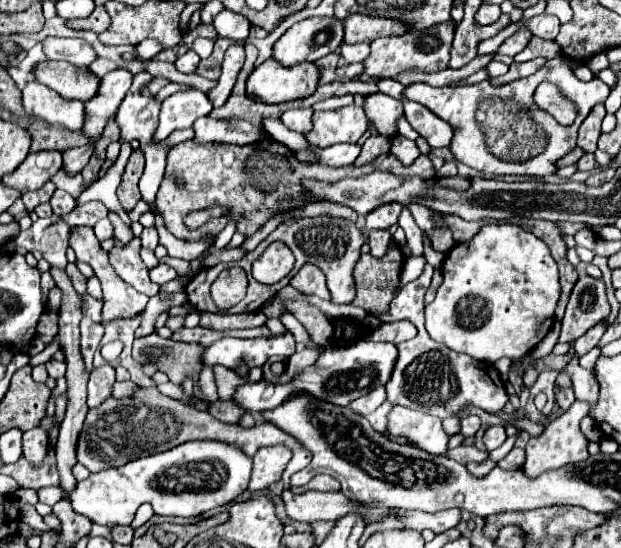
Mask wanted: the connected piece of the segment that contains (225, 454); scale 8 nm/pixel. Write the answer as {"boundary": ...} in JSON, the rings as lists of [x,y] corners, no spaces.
{"boundary":[[[190,441],[170,451],[130,461],[118,469],[112,467],[102,473],[92,473],[88,479],[78,481],[70,493],[58,485],[40,489],[38,497],[50,507],[60,499],[70,499],[72,509],[78,515],[112,529],[116,525],[130,525],[142,503],[150,503],[154,513],[164,517],[202,515],[244,493],[250,483],[250,473],[252,459],[236,445],[222,441]]]}

